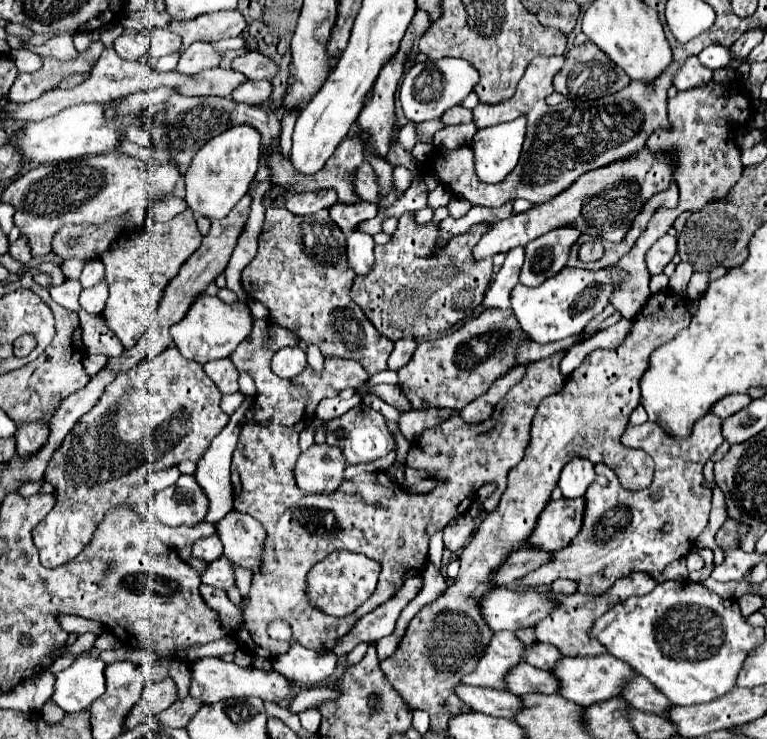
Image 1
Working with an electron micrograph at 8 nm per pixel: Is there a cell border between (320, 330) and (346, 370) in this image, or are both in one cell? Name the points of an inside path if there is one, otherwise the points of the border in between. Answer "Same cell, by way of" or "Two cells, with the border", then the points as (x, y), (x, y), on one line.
Two cells, with the border (325, 357), (340, 357), (357, 361), (357, 363), (360, 363), (363, 366), (363, 369), (365, 369), (365, 371), (370, 375), (370, 377)

